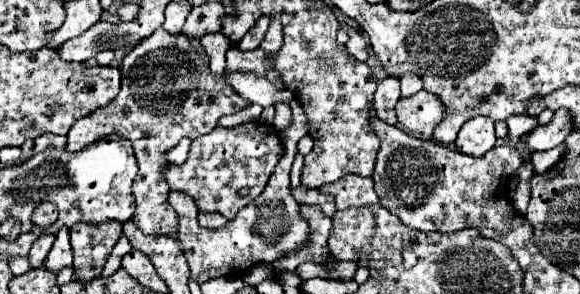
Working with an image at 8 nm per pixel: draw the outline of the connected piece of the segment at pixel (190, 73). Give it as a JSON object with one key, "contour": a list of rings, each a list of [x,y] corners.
{"contour":[[[157,28],[147,40],[141,40],[123,58],[121,76],[123,76],[121,78],[121,92],[117,94],[117,98],[109,106],[97,108],[95,112],[91,112],[91,116],[83,116],[81,120],[77,120],[73,124],[71,132],[67,134],[67,138],[69,138],[67,140],[67,150],[77,152],[83,146],[89,146],[91,142],[101,140],[103,136],[109,136],[109,134],[117,134],[117,136],[123,136],[123,138],[131,140],[133,150],[135,150],[135,158],[137,158],[137,164],[139,164],[139,174],[137,174],[135,184],[133,184],[133,196],[135,196],[137,210],[135,210],[131,222],[143,234],[175,234],[177,232],[177,214],[167,204],[169,186],[167,186],[165,178],[161,176],[163,166],[167,166],[163,162],[163,152],[173,148],[183,136],[197,138],[197,136],[203,136],[203,134],[211,132],[221,116],[233,114],[233,112],[245,108],[249,102],[243,100],[239,94],[235,94],[235,90],[229,88],[221,78],[211,78],[209,76],[207,56],[205,56],[203,46],[199,44],[199,40],[187,38],[183,34],[171,36],[163,28]]]}

